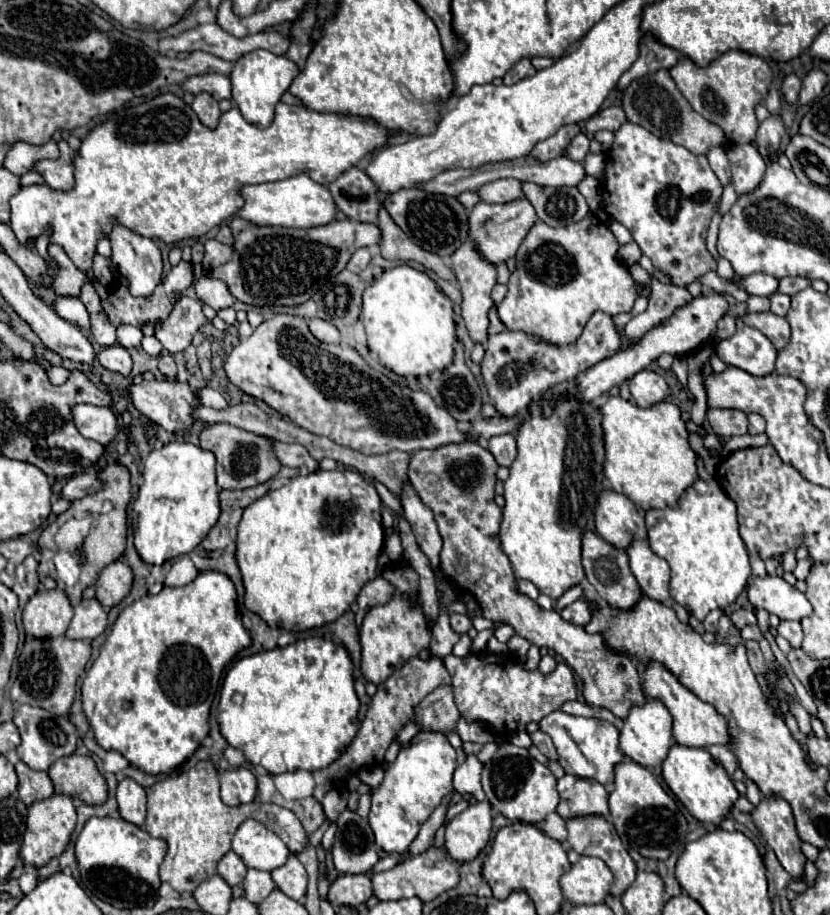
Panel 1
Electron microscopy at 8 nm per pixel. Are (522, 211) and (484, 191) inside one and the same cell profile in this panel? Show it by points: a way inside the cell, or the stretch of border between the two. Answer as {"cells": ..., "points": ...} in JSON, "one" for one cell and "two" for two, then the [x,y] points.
{"cells":"two","points":[[480,201],[489,202],[489,204],[504,204],[505,202],[513,202],[513,200],[516,200],[517,198],[522,198],[524,195]]}

